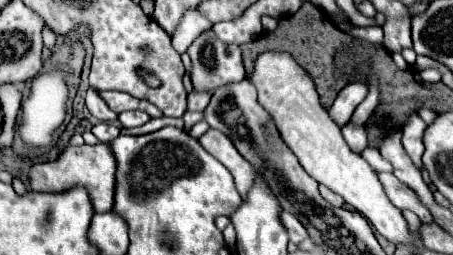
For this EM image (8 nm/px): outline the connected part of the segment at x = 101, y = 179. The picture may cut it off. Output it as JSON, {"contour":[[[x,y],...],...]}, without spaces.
{"contour":[[[110,144],[66,146],[56,160],[34,164],[30,168],[30,186],[36,192],[64,192],[76,184],[86,184],[96,212],[112,210],[116,190],[116,158],[110,150]]]}

